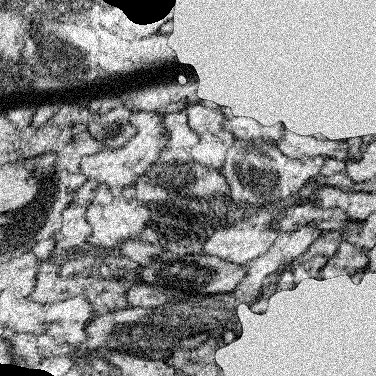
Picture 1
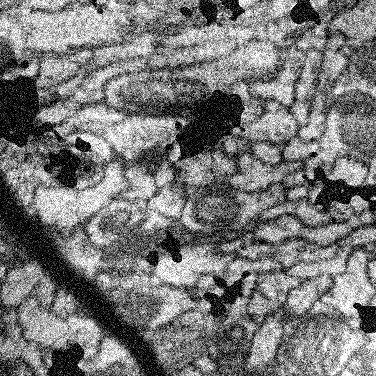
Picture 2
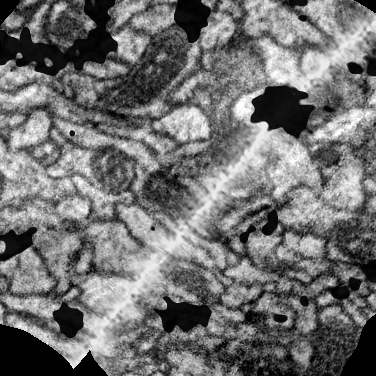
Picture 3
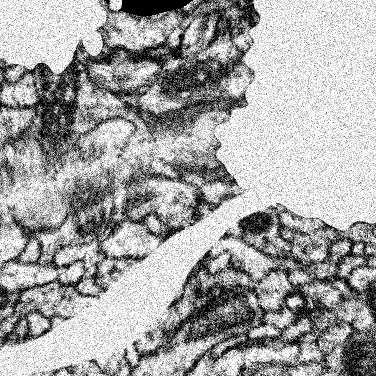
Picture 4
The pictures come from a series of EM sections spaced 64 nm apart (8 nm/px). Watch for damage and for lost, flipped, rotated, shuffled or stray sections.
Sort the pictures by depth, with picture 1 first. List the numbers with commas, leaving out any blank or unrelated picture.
1, 2, 4, 3

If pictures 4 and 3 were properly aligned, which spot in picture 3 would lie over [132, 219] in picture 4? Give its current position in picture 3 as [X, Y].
[148, 205]

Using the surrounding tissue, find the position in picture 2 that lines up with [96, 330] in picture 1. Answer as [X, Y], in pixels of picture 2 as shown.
[112, 346]

